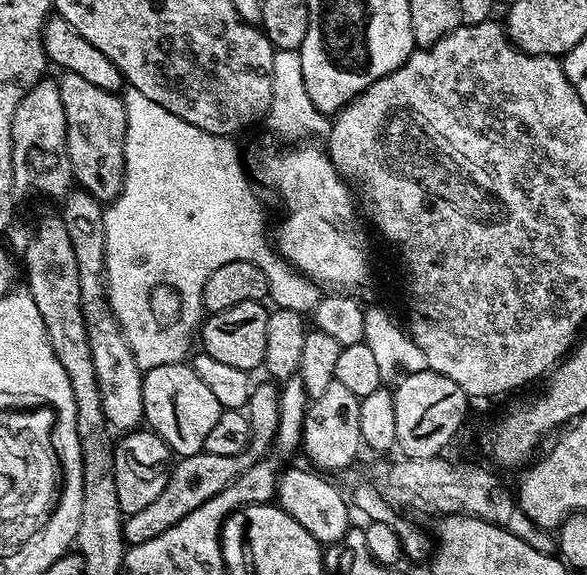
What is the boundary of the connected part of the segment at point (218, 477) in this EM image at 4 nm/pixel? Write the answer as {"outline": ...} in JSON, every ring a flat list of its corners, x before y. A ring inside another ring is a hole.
{"outline":[[272,381,268,383,257,382,252,388,252,396,248,398,246,414,250,421,252,436,248,442,248,447,242,449,242,453,233,453,231,457,218,457,209,455,203,450,196,455,185,455,175,460,174,466,169,470,166,481,166,489,158,493,155,501,150,501,146,509,141,509,139,513,127,516,123,520,124,542,131,545,150,541,150,537,158,537,158,533,166,533,170,525,178,525,182,517,190,517,198,505,206,505,210,497,218,497,234,482,250,465,259,463,273,450,278,427,278,409,280,408,279,386]]}

